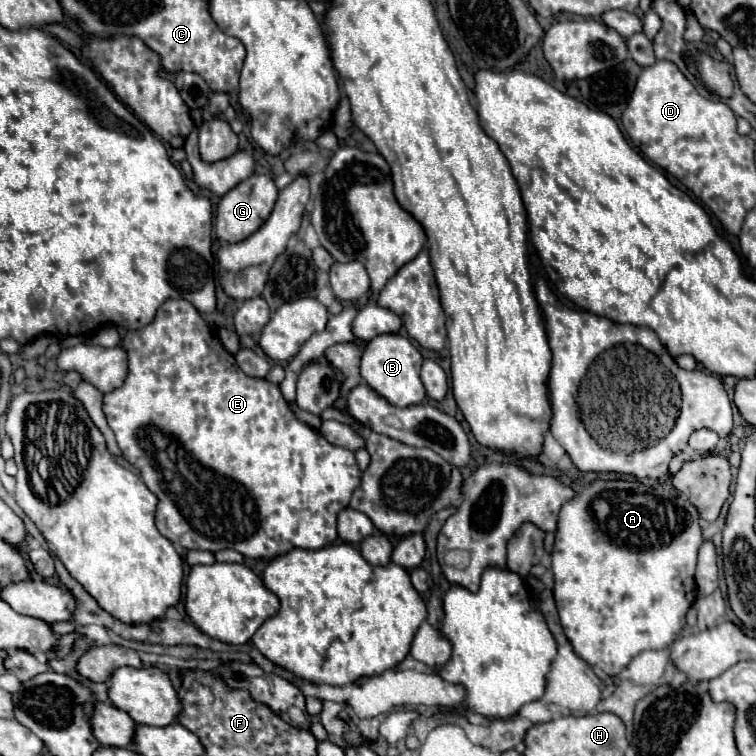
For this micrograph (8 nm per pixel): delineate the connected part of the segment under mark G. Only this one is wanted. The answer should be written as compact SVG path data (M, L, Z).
M251 175L243 183L235 185L217 203L215 233L218 240L222 243L239 243L239 241L247 239L269 217L275 201L277 201L277 187L273 183L273 179L267 177L267 175Z

